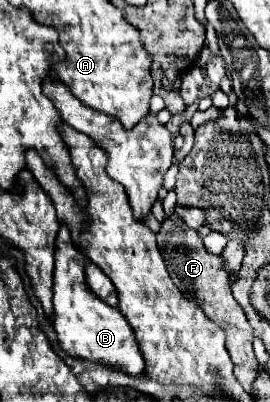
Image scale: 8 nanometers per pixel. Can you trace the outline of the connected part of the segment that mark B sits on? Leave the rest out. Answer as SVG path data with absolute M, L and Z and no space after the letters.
M61 224L55 242L53 272L53 326L57 330L59 344L71 356L119 366L129 374L141 374L145 362L137 350L133 328L129 322L125 322L125 316L119 308L107 306L95 294L91 294L85 282L85 262L89 262L89 258L83 256L79 248L75 248L69 226Z

